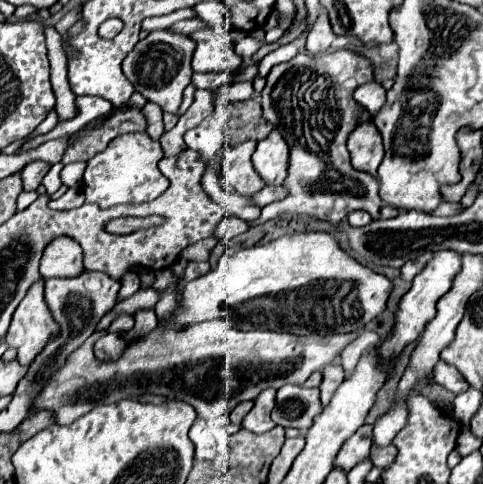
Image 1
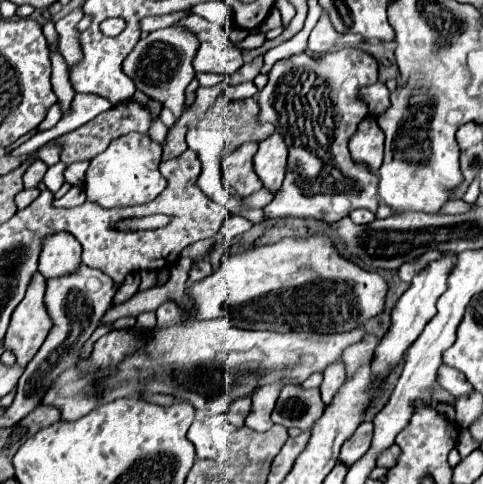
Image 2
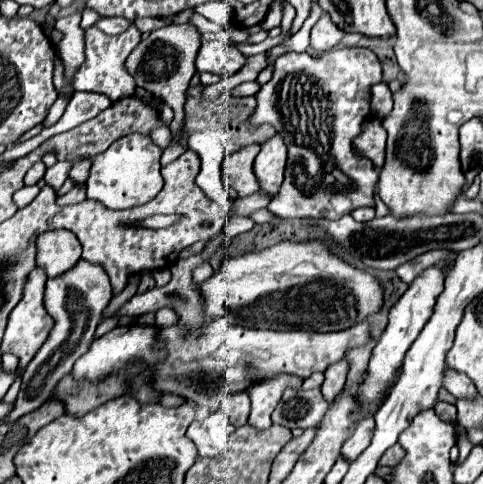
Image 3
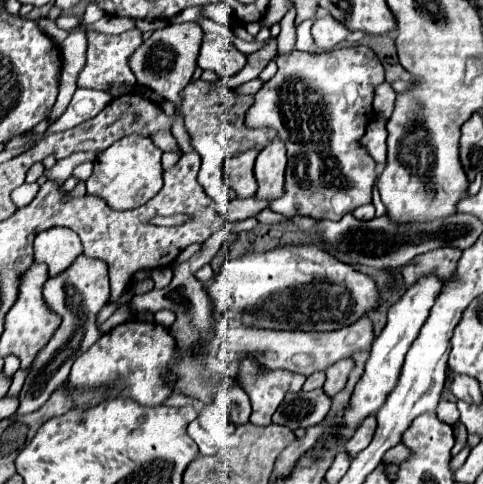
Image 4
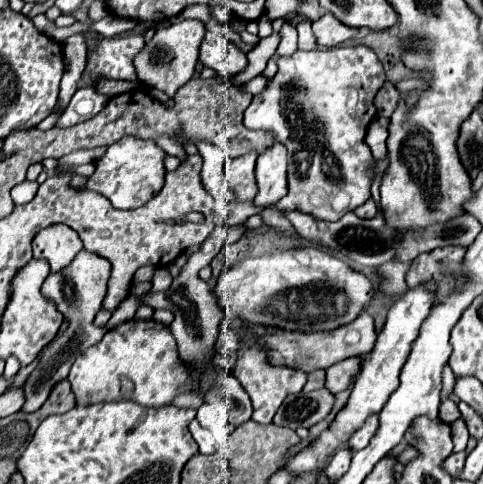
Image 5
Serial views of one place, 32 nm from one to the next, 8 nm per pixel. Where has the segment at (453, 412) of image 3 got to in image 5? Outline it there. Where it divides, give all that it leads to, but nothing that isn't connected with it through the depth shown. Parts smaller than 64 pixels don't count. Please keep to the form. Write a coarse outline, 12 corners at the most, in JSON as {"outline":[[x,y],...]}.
{"outline":[[446,401],[445,413],[442,415],[440,403],[440,419],[451,424],[461,416],[454,402]]}

